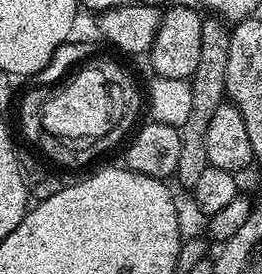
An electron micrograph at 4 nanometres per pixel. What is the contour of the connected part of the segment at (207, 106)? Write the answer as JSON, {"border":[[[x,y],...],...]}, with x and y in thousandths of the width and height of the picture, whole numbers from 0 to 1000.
{"border":[[[798,58],[767,88],[767,208],[752,215],[752,263],[721,288],[737,336],[737,394],[721,405],[721,438],[683,474],[691,496],[691,584],[676,584],[676,653],[714,701],[740,697],[752,653],[790,609],[790,558],[782,555],[782,493],[798,482],[813,409],[855,383],[866,310],[859,263],[874,219],[874,161],[882,124],[863,84],[840,62]]]}

